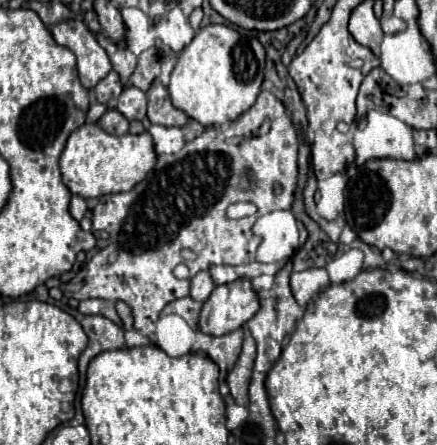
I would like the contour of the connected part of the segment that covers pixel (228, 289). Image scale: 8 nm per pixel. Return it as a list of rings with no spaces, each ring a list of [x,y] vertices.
[[[248,279],[218,285],[200,313],[200,331],[208,335],[224,335],[240,329],[260,309],[258,293]]]

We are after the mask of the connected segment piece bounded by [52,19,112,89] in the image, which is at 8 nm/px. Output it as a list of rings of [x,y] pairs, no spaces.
[[[70,19],[56,23],[52,27],[52,35],[58,45],[68,47],[76,55],[80,81],[86,89],[92,89],[112,69],[106,51],[98,45],[96,37],[82,21]]]

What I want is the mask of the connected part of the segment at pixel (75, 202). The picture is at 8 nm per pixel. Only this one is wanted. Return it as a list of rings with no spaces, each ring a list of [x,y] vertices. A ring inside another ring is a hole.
[[[74,195],[72,197],[72,203],[70,203],[70,213],[72,213],[72,217],[76,219],[76,221],[80,221],[82,217],[84,217],[84,213],[86,213],[86,199],[84,197],[80,197],[80,195]]]

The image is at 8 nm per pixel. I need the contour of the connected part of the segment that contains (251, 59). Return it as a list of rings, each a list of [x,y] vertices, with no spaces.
[[[208,25],[196,33],[190,45],[178,55],[170,75],[168,93],[172,105],[204,127],[224,125],[246,113],[264,79],[264,47],[258,39],[244,39],[228,25]]]

